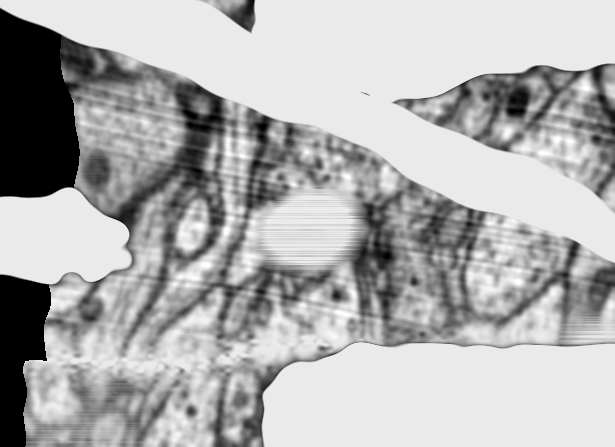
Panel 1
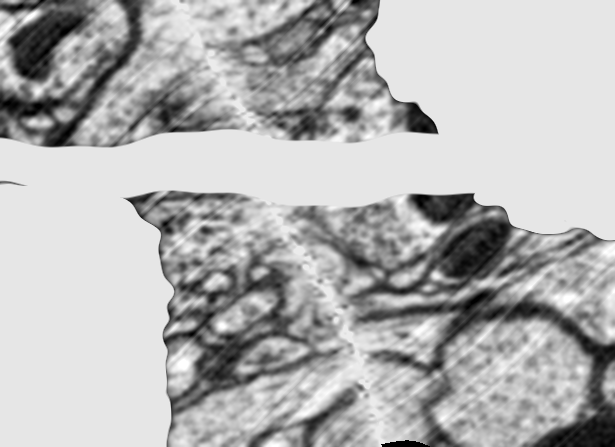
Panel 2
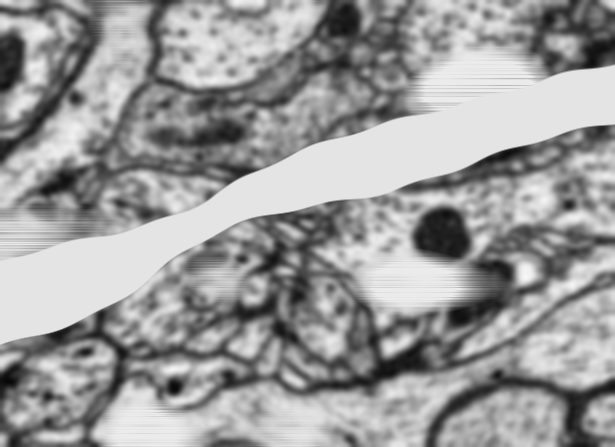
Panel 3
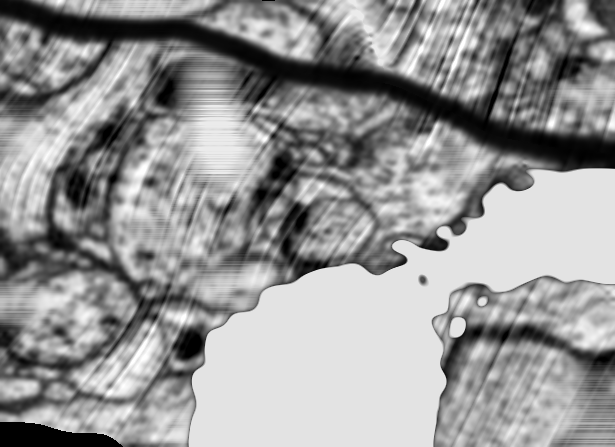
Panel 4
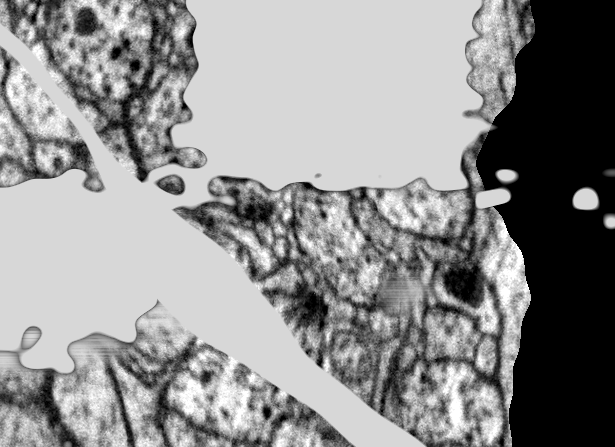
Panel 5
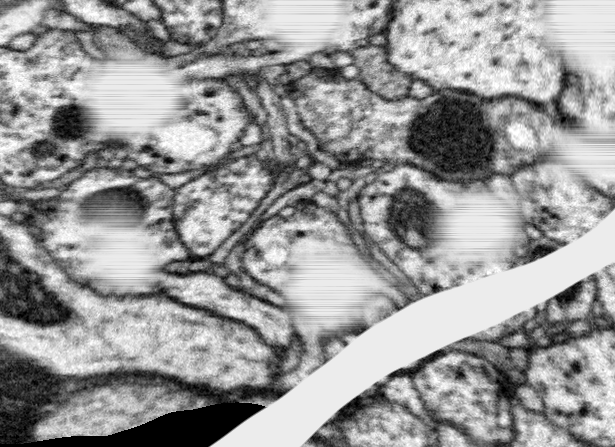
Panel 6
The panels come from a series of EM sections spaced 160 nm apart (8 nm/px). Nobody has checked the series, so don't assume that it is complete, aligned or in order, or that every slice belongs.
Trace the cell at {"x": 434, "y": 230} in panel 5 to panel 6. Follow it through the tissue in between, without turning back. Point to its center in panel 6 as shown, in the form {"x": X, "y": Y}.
{"x": 462, "y": 27}

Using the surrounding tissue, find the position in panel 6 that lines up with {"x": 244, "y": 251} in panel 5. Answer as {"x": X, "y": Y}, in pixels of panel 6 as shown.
{"x": 320, "y": 213}

